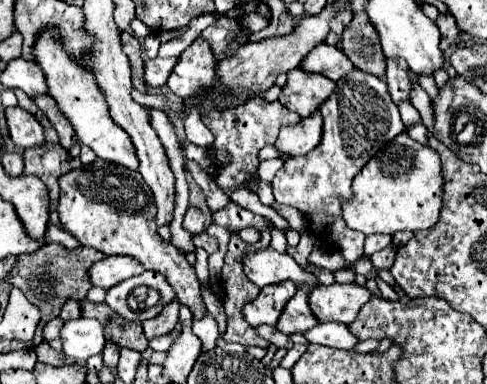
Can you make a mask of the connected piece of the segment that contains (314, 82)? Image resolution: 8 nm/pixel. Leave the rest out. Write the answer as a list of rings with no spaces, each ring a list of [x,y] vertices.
[[[297,67],[287,75],[287,85],[281,89],[279,103],[299,113],[301,117],[307,117],[319,109],[319,103],[329,99],[333,89],[335,83],[331,79],[307,73]]]

